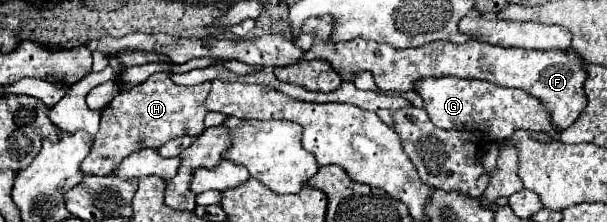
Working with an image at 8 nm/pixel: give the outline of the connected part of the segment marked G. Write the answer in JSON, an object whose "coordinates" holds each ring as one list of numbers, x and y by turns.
{"coordinates":[[426,77,416,81,414,91,424,99,424,109,432,119,432,123,442,129,480,131,490,135,492,141,508,139,514,133,514,129,544,131,548,135,560,133,560,127,552,125,544,103,522,89,506,89,488,81,474,81,474,79]]}

